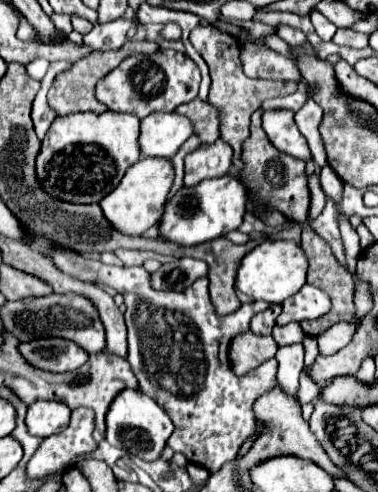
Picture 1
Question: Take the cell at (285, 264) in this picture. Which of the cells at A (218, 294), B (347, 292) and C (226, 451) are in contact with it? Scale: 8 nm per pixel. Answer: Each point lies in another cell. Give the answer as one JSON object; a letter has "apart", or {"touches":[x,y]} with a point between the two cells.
{"A":{"touches":[239,265]},"B":{"touches":[307,260]},"C":{"touches":[259,299]}}

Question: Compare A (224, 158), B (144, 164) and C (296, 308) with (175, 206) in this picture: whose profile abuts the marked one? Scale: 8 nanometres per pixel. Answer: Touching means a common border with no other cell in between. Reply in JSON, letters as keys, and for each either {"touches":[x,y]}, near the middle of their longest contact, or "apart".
{"A":{"touches":[205,179]},"B":{"touches":[162,211]},"C":"apart"}

